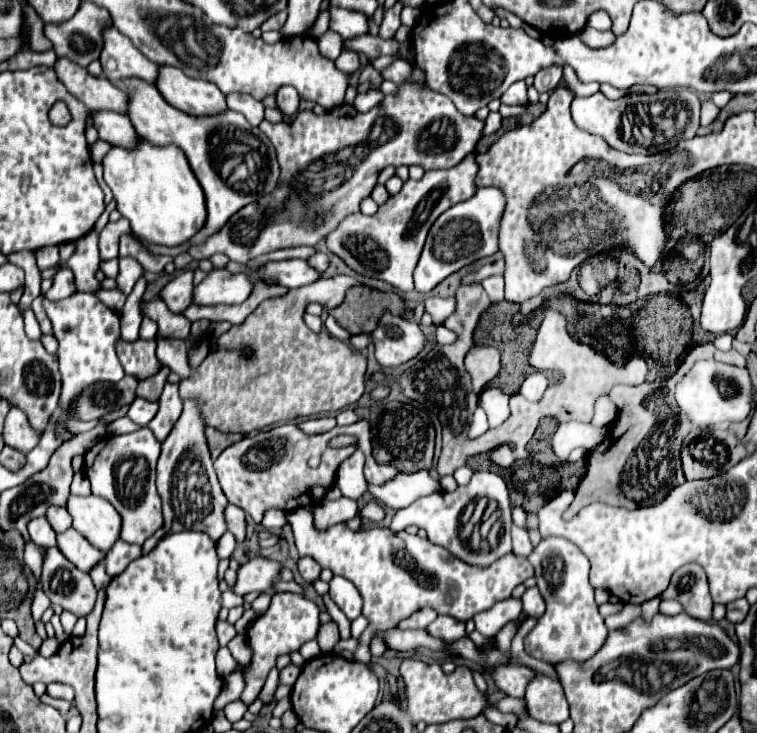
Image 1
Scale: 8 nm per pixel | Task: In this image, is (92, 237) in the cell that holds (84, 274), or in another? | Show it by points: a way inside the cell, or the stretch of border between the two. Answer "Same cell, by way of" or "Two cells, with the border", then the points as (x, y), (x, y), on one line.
Same cell, by way of (86, 262)

